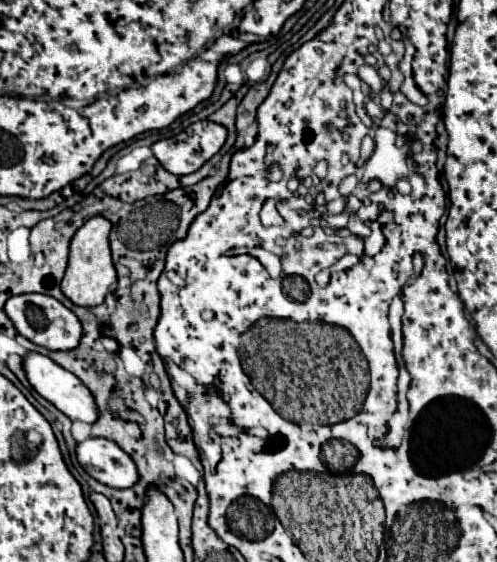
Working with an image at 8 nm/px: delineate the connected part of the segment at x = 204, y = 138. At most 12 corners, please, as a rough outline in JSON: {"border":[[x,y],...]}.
{"border":[[204,120],[150,148],[170,174],[192,174],[222,148]]}

